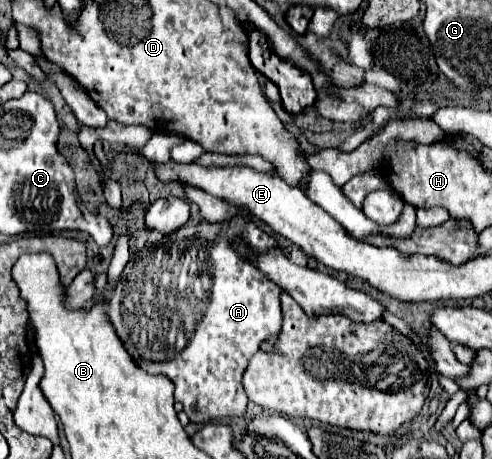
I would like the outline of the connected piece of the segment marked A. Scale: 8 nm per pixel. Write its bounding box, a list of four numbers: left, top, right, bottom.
[105,210,283,424]

